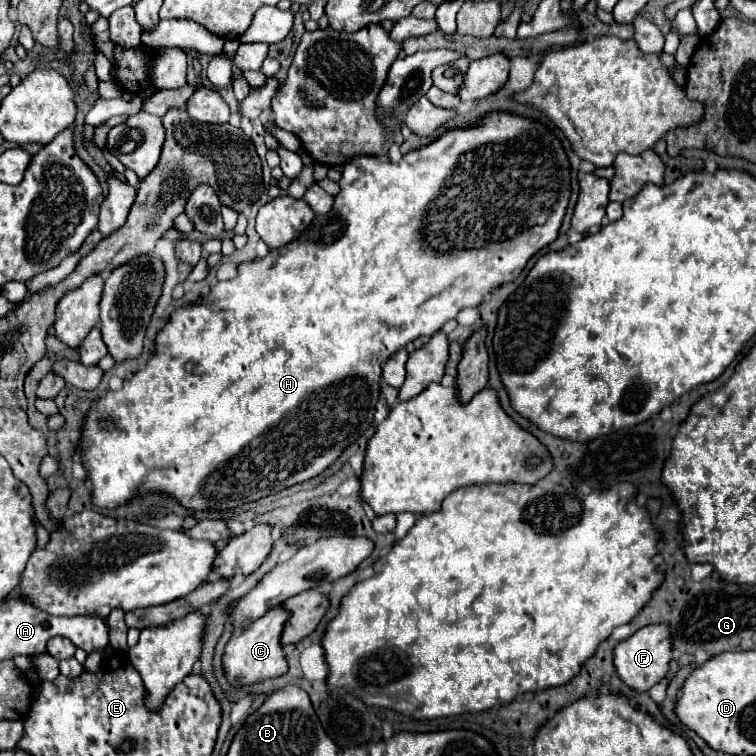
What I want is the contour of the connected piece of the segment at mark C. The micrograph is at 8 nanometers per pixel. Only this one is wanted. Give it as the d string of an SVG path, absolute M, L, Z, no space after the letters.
M282 605L276 609L270 609L270 613L264 613L264 617L260 617L260 621L254 621L248 629L240 631L238 635L234 635L224 651L224 669L226 669L226 677L234 687L244 687L244 685L254 685L262 679L270 679L270 677L280 677L288 671L288 661L286 655L282 651L282 631L284 625L288 623L290 611L284 609Z

